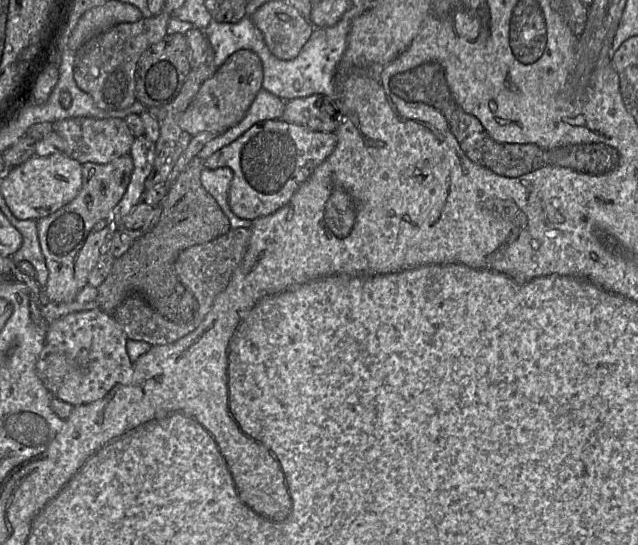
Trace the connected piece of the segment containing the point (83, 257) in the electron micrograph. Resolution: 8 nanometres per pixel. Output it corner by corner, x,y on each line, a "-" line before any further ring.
130,154
106,164
91,162
82,164
82,187
77,196
54,213
37,220
39,243
48,268
48,278
44,287
47,300
53,303
73,302
79,291
88,284
90,272
97,264
100,255
106,250
108,239
115,230
113,209
125,194
133,168

